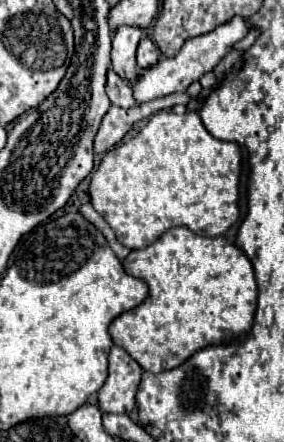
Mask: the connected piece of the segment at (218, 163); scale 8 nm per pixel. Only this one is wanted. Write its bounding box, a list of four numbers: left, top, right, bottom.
[89,110,243,248]

